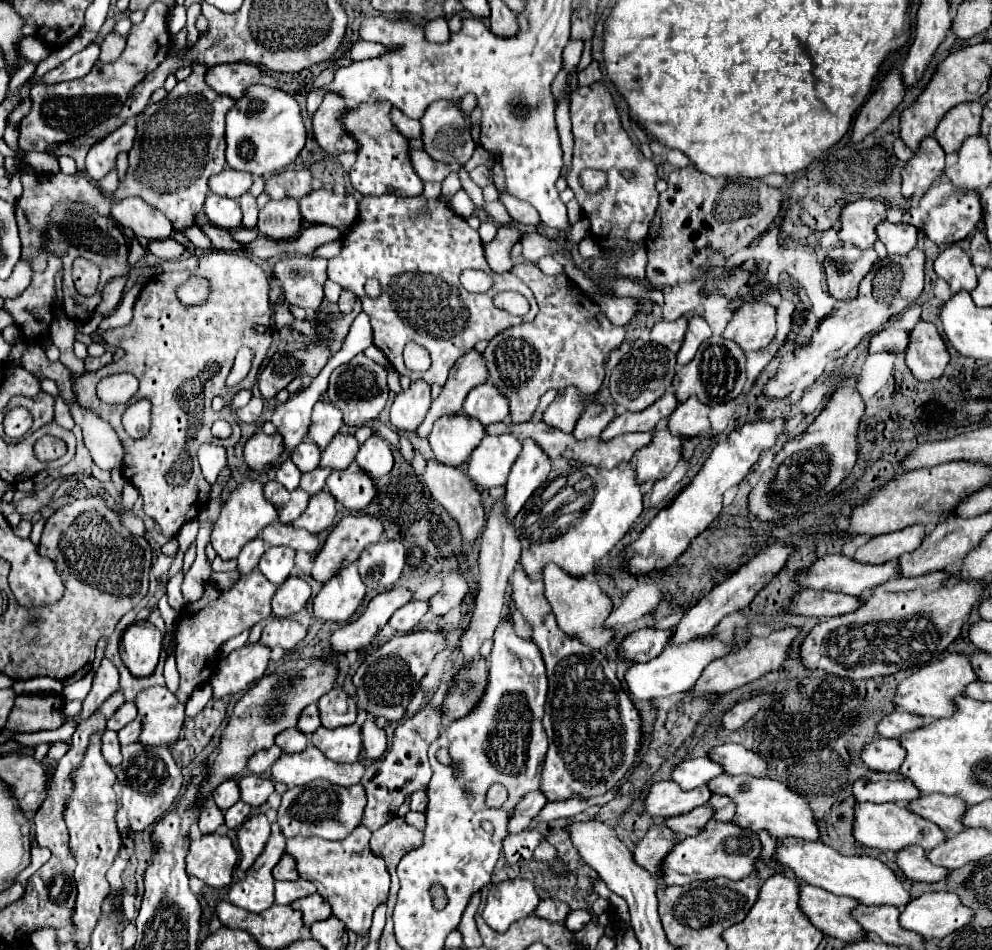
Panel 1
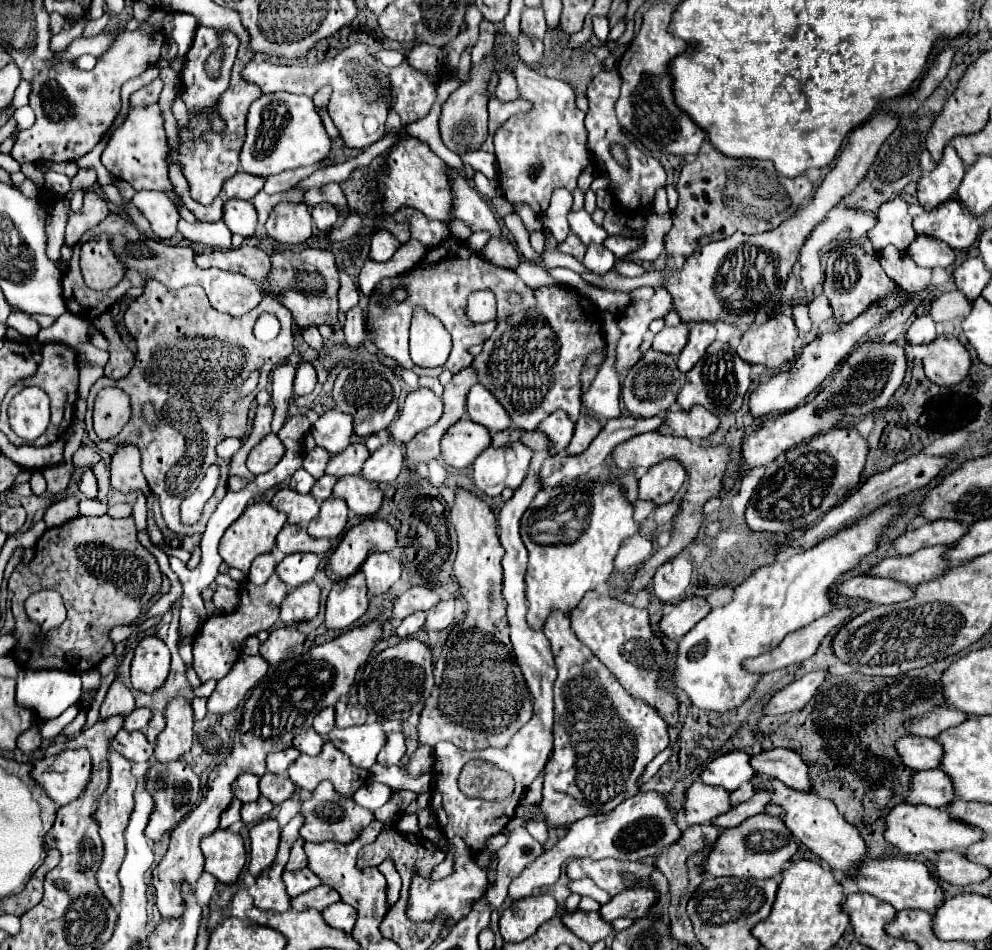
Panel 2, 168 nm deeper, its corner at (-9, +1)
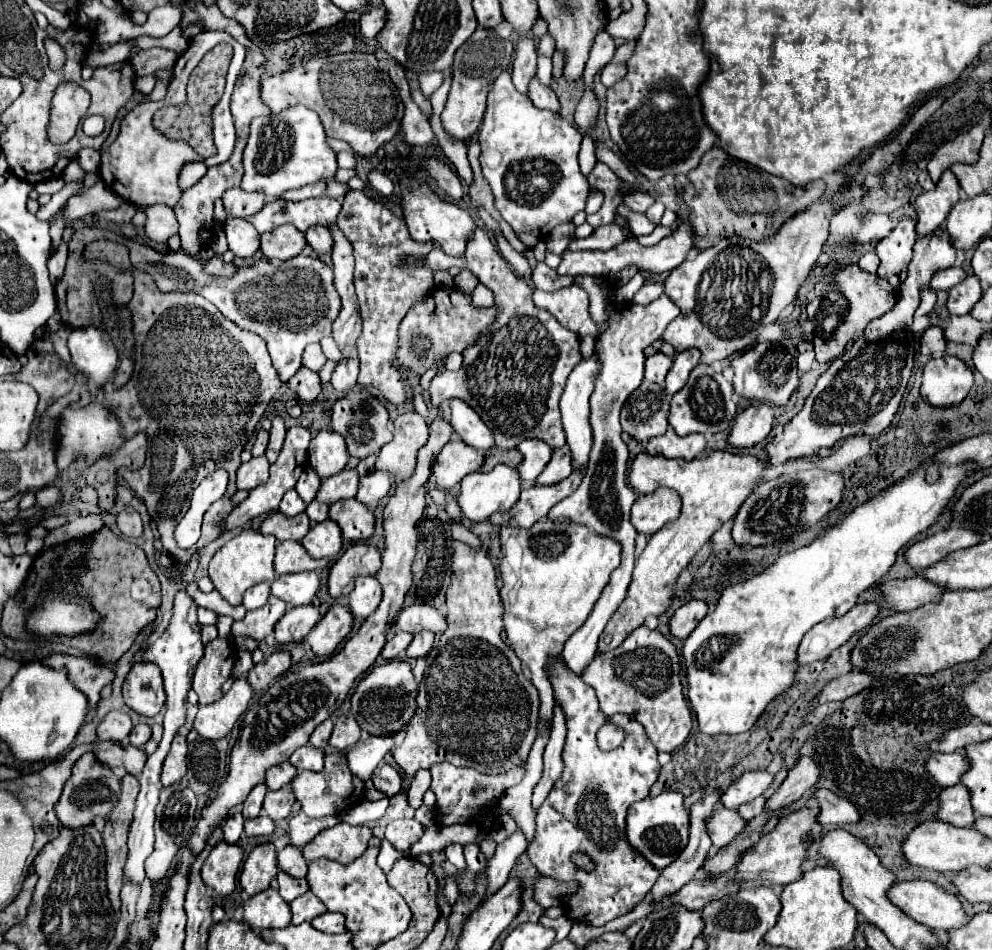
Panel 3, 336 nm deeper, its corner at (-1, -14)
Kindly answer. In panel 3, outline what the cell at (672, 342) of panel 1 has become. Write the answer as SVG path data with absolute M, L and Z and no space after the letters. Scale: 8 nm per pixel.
M657 351L655 355L651 355L651 357L645 359L645 379L663 385L665 375L671 369L671 365L673 365L673 357Z

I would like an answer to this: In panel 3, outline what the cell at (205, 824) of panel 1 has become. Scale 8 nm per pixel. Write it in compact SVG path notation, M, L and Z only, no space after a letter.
M233 809L227 821L223 823L223 839L227 843L237 843L241 833L243 833L243 815L239 809Z

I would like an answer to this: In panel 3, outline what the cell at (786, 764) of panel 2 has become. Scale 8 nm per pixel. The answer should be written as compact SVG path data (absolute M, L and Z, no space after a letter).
M811 789L809 797L815 803L815 807L819 807L817 823L821 827L841 827L845 823L855 823L859 819L859 813L849 801L837 797L827 789Z

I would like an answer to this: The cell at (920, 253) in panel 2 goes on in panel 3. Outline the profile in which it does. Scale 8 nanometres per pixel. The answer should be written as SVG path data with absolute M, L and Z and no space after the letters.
M949 267L949 269L937 271L937 273L931 277L929 287L931 287L933 291L937 291L937 289L947 291L947 289L951 289L953 285L961 283L963 279L965 279L965 271L963 271L961 267Z

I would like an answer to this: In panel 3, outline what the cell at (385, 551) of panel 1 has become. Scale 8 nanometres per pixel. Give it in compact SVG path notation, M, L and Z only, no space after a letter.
M359 577L355 579L355 587L349 593L349 607L355 617L369 617L377 605L381 603L381 585L375 577Z

